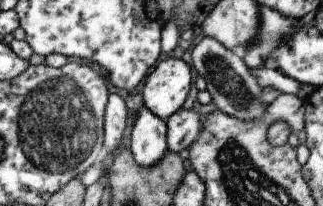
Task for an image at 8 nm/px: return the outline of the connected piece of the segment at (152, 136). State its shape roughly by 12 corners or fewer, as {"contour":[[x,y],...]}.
{"contour":[[140,107],[130,151],[142,167],[168,153],[167,123]]}

